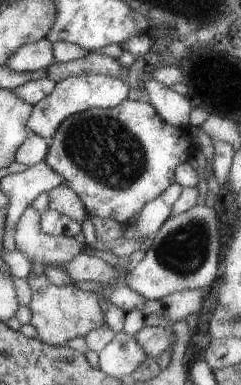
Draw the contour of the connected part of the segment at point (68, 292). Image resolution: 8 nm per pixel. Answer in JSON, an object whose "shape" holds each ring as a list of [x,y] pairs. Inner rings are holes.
{"shape":[[[41,270],[38,275],[25,276],[31,290],[28,303],[31,317],[29,325],[37,331],[40,342],[49,345],[61,345],[76,337],[85,337],[91,330],[103,325],[104,315],[99,308],[101,296],[93,292],[84,292],[74,285],[53,285]]]}

